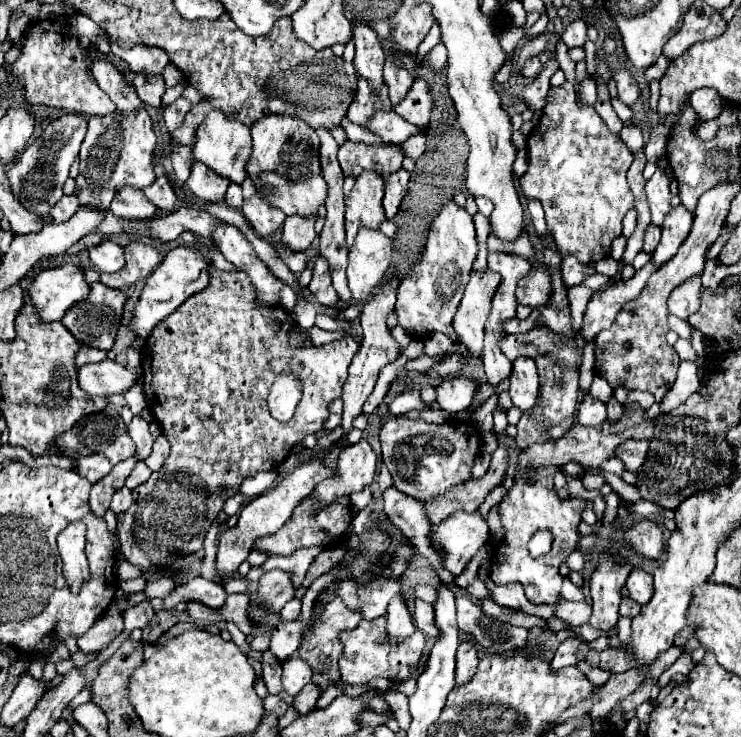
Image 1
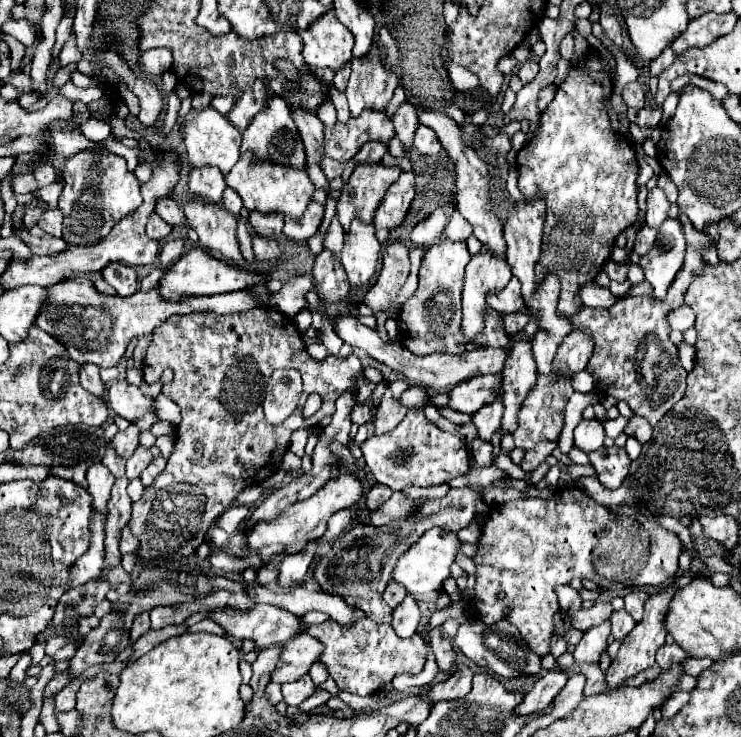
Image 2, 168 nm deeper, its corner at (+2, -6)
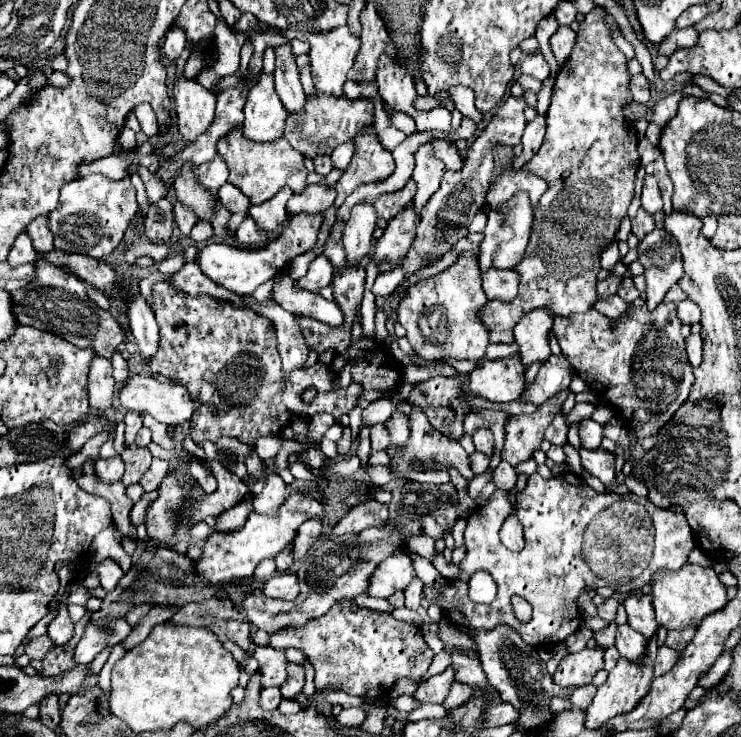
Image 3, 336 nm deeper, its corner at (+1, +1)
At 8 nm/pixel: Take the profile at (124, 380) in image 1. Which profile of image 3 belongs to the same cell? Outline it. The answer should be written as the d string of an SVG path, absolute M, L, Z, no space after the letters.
M147 376L129 378L119 400L127 410L137 410L139 414L147 412L167 426L183 426L191 420L193 412L199 410L199 404L191 400L187 388L179 384L161 384Z

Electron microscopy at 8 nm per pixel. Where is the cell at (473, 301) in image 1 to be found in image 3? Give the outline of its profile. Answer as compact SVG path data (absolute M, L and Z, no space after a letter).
M519 192L519 196L513 196L503 204L503 208L489 208L489 222L485 228L485 238L479 244L481 254L479 254L479 266L483 270L487 268L507 268L511 270L525 254L527 242L529 242L529 232L531 232L531 222L533 222L533 208L531 200L525 192Z

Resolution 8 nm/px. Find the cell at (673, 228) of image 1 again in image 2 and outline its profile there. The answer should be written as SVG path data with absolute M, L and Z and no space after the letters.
M666 219L662 227L658 229L660 237L670 237L672 243L670 247L656 245L656 249L648 251L640 259L640 267L644 269L646 281L654 287L654 295L662 299L666 295L666 289L674 281L678 269L684 263L684 253L686 253L686 239L684 239L684 229L680 219Z

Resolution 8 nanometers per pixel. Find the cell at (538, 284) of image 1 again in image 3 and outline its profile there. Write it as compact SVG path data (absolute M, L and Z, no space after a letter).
M489 268L487 272L481 272L483 280L483 292L489 300L497 298L503 302L509 302L517 296L517 286L519 286L519 276L513 270L499 270L499 268Z

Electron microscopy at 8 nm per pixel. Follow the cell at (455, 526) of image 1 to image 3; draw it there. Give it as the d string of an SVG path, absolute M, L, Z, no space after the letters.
M405 550L393 552L389 558L377 564L375 572L371 574L367 596L373 598L389 598L397 590L405 590L407 584L413 580L415 570L411 558Z

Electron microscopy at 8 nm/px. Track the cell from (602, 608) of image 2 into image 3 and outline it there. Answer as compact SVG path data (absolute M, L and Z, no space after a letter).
M617 598L605 600L603 606L599 606L599 618L603 618L605 622L613 622L615 616L617 616L617 606L619 606Z

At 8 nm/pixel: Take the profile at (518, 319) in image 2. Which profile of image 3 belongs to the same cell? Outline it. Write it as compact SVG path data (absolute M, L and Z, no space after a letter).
M639 298L631 304L629 314L615 324L591 308L583 316L555 316L553 330L575 374L589 386L595 386L617 408L619 416L625 418L627 428L635 432L637 442L631 452L631 464L635 466L655 446L659 430L687 400L695 382L675 304L663 302L649 312Z

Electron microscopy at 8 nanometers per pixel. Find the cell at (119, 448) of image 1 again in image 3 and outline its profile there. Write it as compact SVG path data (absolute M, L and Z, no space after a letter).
M127 412L127 416L125 416L123 422L125 422L125 444L131 446L133 440L135 440L135 434L143 426L141 424L141 414L139 412Z

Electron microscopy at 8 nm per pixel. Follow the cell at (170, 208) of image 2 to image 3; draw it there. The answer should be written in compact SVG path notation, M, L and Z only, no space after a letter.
M175 202L175 206L173 206L173 216L175 216L175 224L179 226L179 230L185 236L189 236L191 228L199 222L199 216L195 216L195 212L191 212L187 206L183 206L179 202Z

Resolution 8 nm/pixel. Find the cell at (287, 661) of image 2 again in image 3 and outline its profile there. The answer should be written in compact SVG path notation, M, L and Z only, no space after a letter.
M257 646L253 656L257 656L259 662L259 672L261 672L261 688L271 688L271 686L281 686L283 680L287 678L285 666L285 654L283 650L275 650L271 646L261 648Z

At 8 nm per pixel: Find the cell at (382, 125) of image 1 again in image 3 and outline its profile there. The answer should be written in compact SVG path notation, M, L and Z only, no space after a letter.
M313 92L307 96L307 104L303 114L289 114L285 124L285 138L287 142L299 150L303 156L315 158L319 154L331 154L335 146L345 144L355 138L355 134L363 128L373 124L373 102L371 100L347 100L347 98L333 98L323 92Z

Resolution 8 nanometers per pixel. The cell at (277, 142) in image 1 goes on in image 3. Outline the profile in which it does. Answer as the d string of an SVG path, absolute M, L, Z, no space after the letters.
M273 74L259 76L257 84L249 90L245 104L243 132L253 142L273 142L283 136L287 110L275 92L271 76Z

